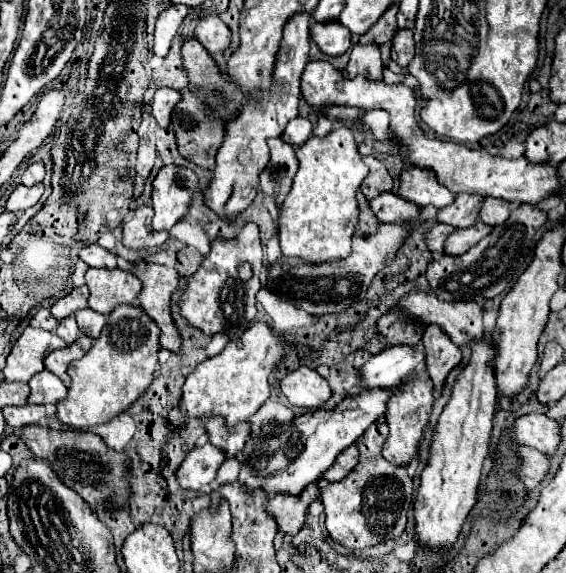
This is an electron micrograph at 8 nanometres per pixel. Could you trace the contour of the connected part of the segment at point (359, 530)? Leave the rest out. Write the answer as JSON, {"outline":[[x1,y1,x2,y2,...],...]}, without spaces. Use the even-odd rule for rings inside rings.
{"outline":[[373,423,357,441,357,447,361,451,359,465,345,479,321,487,321,501,325,505,327,517,325,527,335,543,351,551,369,549,381,541,399,537,407,523,407,511,413,505,413,481,409,479,407,469,397,469,381,457,387,435,387,425]]}

